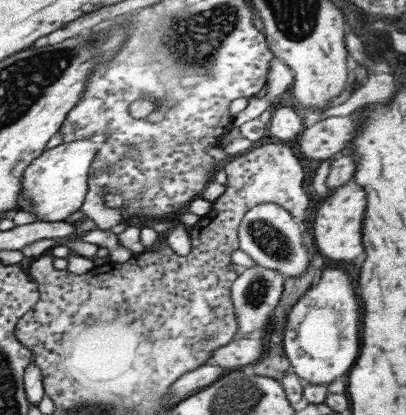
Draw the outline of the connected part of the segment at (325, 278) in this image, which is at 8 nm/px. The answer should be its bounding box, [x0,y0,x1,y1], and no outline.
[282,263,359,385]

